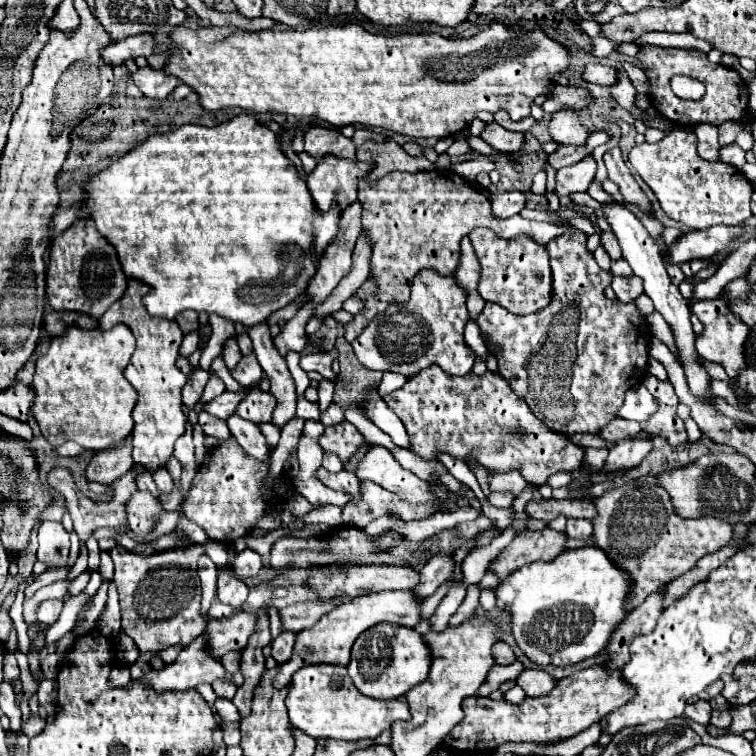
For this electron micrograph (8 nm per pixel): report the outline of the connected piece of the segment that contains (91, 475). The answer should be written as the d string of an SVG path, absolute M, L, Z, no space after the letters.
M130 437L122 443L118 443L110 451L96 453L86 469L86 481L100 483L100 485L112 485L118 477L128 473L128 469L134 465L130 457Z

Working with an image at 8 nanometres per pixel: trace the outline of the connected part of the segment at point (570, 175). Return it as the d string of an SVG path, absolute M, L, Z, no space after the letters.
M592 155L584 157L576 165L564 167L556 173L554 193L562 197L562 195L576 193L576 191L588 191L594 175L596 175L596 161L592 159Z

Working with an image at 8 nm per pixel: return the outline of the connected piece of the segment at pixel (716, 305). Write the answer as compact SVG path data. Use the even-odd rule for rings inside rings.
M718 299L694 303L692 305L692 313L698 315L698 319L704 325L704 331L696 337L696 351L698 351L698 355L702 359L706 359L706 361L720 363L724 367L726 375L730 377L730 385L732 385L732 391L734 391L738 403L740 405L748 405L752 395L738 387L738 371L746 367L746 357L744 357L744 343L746 343L746 337L748 337L746 325L742 325L742 321L738 321L730 313L730 309L726 309L726 305L722 305L722 301L718 301Z

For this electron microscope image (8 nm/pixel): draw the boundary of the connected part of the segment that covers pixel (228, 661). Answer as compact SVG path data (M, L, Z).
M242 650L230 651L221 659L225 669L230 673L236 673L240 668Z

